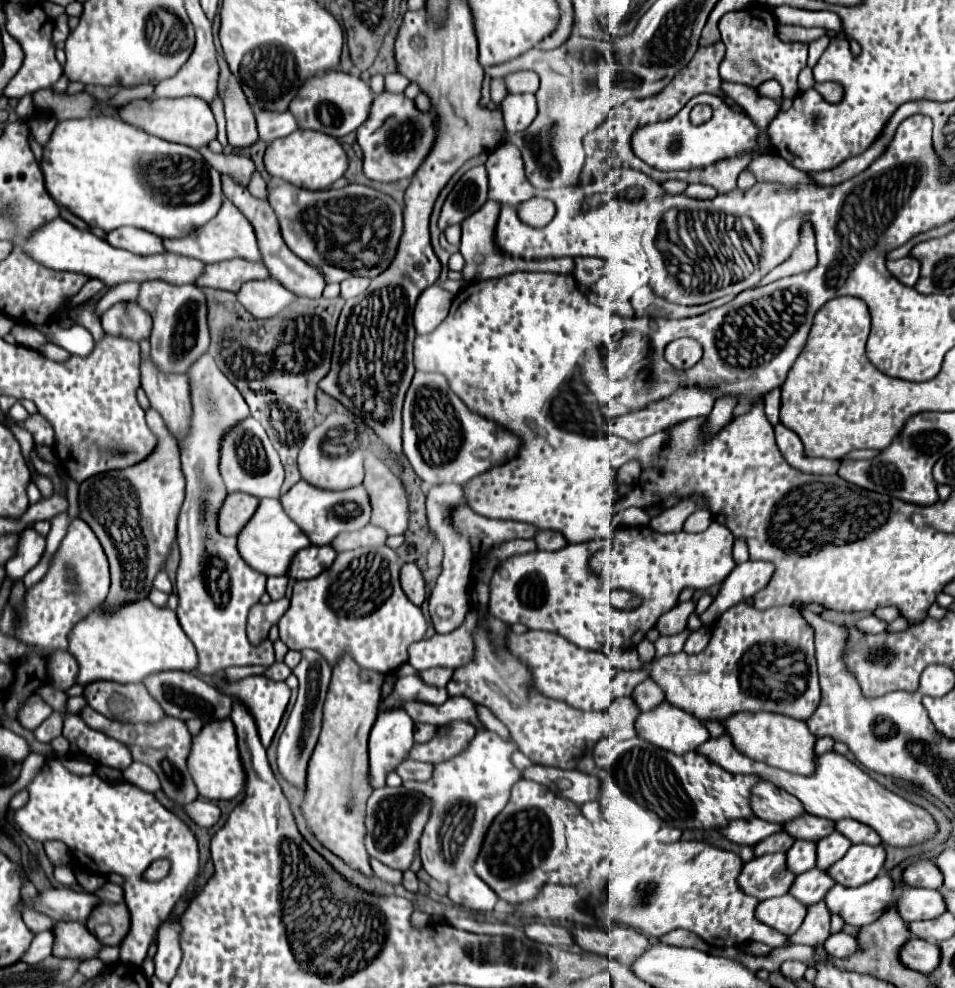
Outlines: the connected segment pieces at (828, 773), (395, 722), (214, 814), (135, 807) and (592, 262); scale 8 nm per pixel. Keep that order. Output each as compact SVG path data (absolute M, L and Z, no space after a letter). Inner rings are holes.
M725 733L717 739L709 739L705 741L705 745L699 745L697 751L707 759L715 761L717 765L721 765L725 771L729 773L755 773L759 775L763 781L771 781L777 787L781 785L781 789L785 789L787 793L795 795L799 801L803 801L803 807L807 813L811 815L819 815L831 821L839 821L839 819L857 819L869 827L873 827L883 845L891 845L891 847L915 847L915 845L923 845L927 841L933 841L933 837L939 831L939 825L935 821L935 817L923 809L917 803L911 803L907 799L903 799L901 795L885 789L881 783L877 783L875 779L871 779L863 769L859 769L853 761L849 761L845 755L839 755L837 751L819 755L817 759L817 771L809 777L803 775L791 775L787 771L779 771L773 769L765 763L759 761L751 761L747 755L739 753L733 747L731 737Z
M403 707L383 709L369 735L369 765L371 783L385 785L385 775L395 769L413 745L413 719Z
M197 799L191 805L187 805L187 815L199 825L199 827L210 828L219 821L221 817L221 809L212 801L203 801Z
M49 757L41 771L33 777L33 781L27 785L29 791L29 801L25 807L21 807L13 823L33 841L45 843L45 841L63 841L71 855L75 857L77 867L91 871L91 873L117 873L125 877L125 903L131 913L131 931L127 939L121 943L121 961L131 961L133 965L141 965L141 961L147 957L149 943L155 941L159 925L171 915L175 903L183 897L187 885L197 877L199 873L199 851L197 851L197 839L191 833L191 829L169 809L165 809L153 793L147 793L127 781L121 783L107 783L99 775L75 775L69 773L67 767L57 759ZM157 859L167 859L171 863L169 875L161 881L149 883L141 879L145 869L157 861Z
M575 257L575 279L587 287L593 287L603 277L603 259L599 257Z

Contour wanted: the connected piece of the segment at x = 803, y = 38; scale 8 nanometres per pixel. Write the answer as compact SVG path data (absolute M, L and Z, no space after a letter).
M779 27L777 35L783 39L783 41L799 41L799 43L811 43L819 37L823 37L827 31L825 29L819 29L819 27Z

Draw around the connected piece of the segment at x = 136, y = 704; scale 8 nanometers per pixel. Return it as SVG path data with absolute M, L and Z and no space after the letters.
M95 681L85 687L85 699L89 707L121 723L157 723L167 717L143 685Z

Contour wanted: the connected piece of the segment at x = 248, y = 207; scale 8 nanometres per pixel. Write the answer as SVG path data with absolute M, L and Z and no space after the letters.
M223 175L221 177L223 181L223 193L225 197L241 209L241 213L251 221L255 233L257 233L257 241L259 241L259 249L261 249L261 255L263 255L263 261L265 261L265 267L269 271L269 275L273 279L277 279L281 285L285 285L287 289L291 289L295 295L299 297L319 297L323 293L323 287L325 287L325 279L323 275L309 263L301 261L295 253L289 251L289 247L285 245L281 233L279 233L279 223L277 223L277 217L271 209L271 205L265 201L265 199L257 199L253 197L245 185L239 185L239 181L233 181L231 175Z

